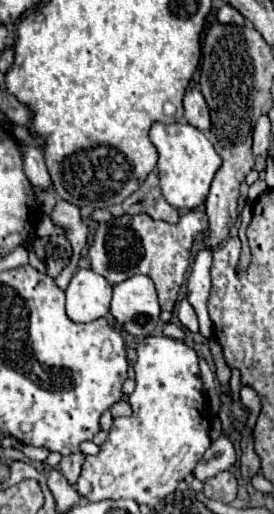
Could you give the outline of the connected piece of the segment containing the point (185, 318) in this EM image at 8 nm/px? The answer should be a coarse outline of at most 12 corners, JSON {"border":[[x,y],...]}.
{"border":[[181,301],[177,317],[191,333],[197,333],[197,315],[193,307]]}

